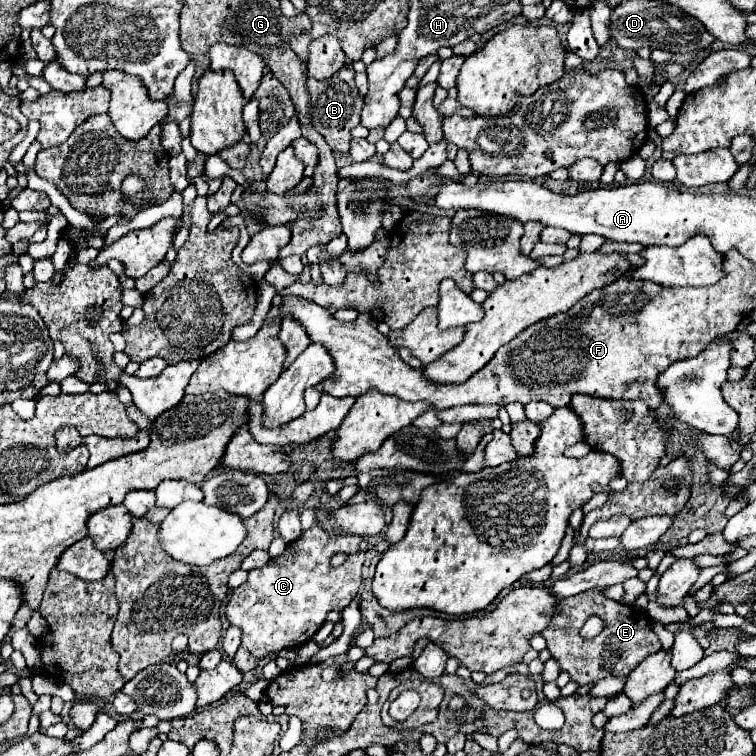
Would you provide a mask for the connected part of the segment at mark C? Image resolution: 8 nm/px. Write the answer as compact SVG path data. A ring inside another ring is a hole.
M315 522L295 542L287 544L281 556L269 560L263 568L249 570L249 580L243 586L233 590L225 608L229 623L242 630L241 644L233 658L233 664L241 672L255 670L259 666L259 660L267 656L269 652L279 652L285 648L299 648L301 644L309 642L313 634L323 626L327 612L331 610L341 612L357 596L359 586L363 582L361 568L365 562L365 554L359 550L359 542L361 542L361 536L357 534L329 534L321 524ZM339 552L347 554L347 560L341 566L333 568L331 558Z

